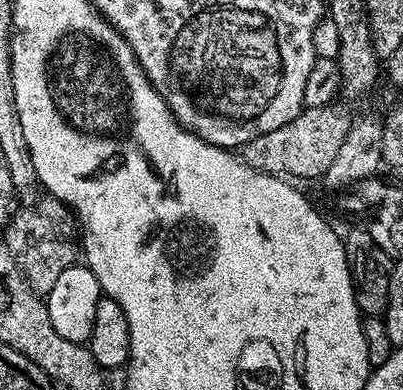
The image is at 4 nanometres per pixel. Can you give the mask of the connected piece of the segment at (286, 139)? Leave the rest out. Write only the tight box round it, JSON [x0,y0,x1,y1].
[239,106,354,180]

